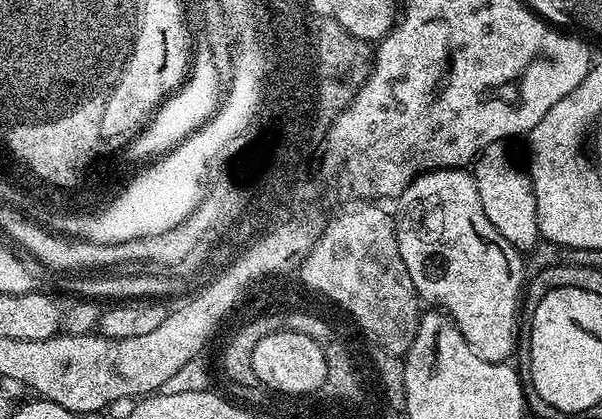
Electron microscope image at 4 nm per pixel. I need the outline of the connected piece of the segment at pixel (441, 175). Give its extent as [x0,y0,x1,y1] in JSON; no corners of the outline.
[393,168,524,364]

